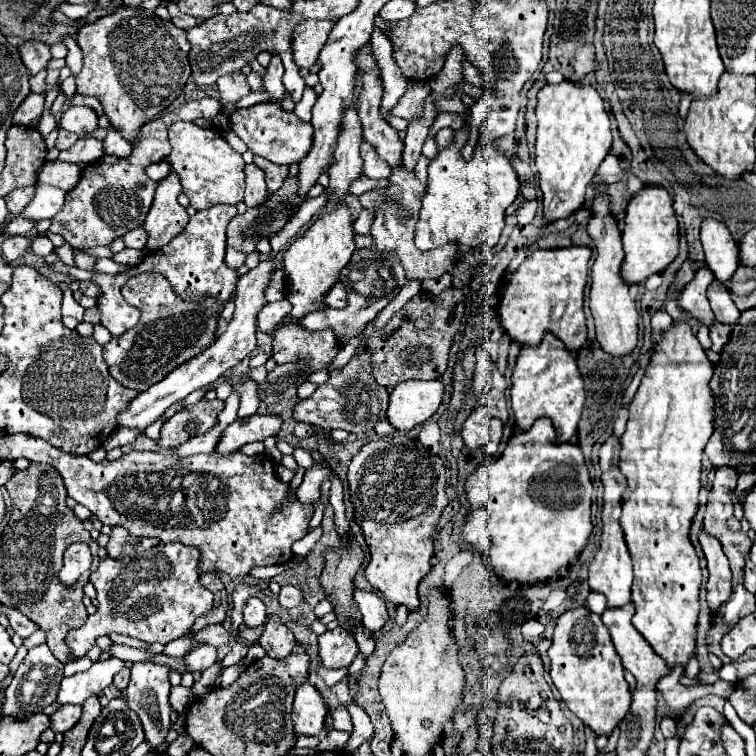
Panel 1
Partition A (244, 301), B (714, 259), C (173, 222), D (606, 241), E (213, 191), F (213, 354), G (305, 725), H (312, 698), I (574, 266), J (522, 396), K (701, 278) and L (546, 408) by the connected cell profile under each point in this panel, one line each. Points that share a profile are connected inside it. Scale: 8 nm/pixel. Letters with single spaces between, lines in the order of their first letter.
A F
B
C
D
E
G H
I
J L
K

